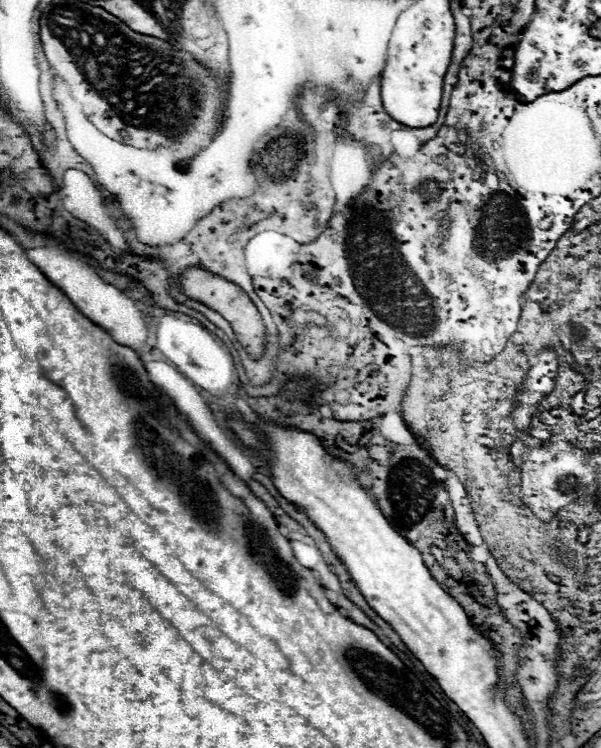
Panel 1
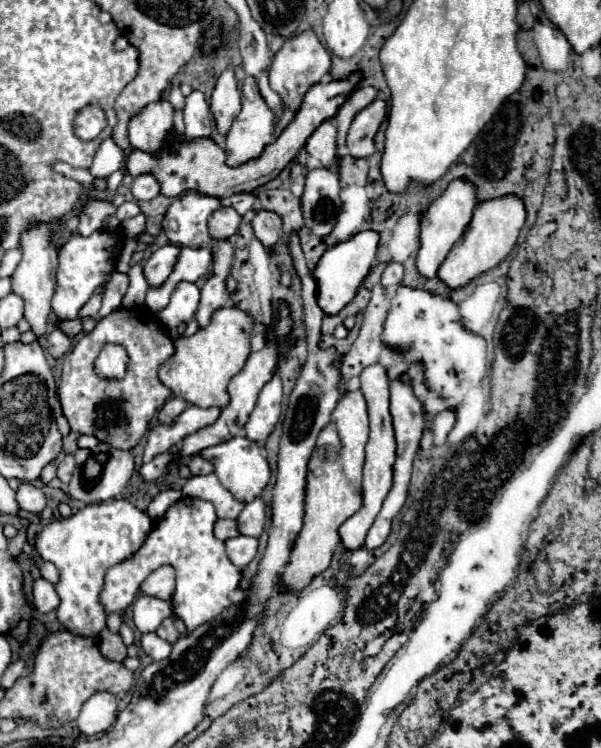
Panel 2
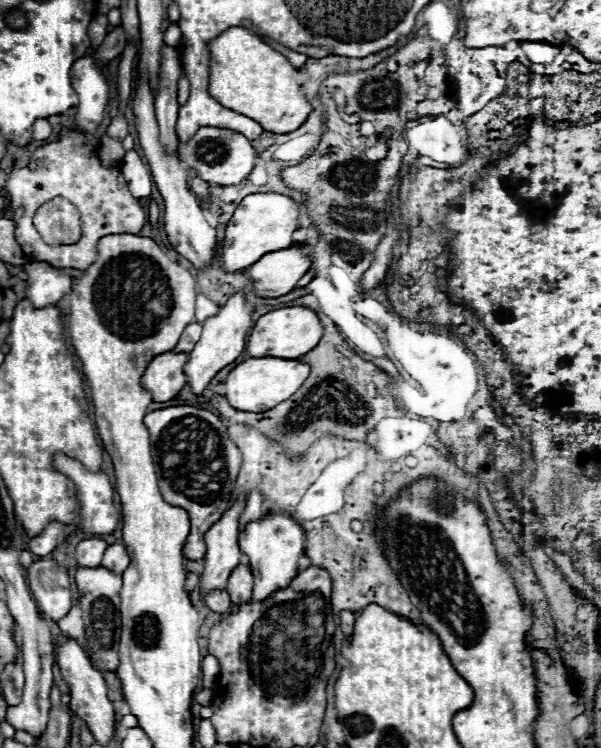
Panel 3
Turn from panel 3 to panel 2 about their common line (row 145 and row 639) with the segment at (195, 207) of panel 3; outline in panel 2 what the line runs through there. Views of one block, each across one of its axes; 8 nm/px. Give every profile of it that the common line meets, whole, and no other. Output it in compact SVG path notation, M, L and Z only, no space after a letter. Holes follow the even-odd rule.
M144 634L142 636L142 650L152 660L164 660L170 656L172 646L168 642L164 642L162 638L158 638L156 634Z

